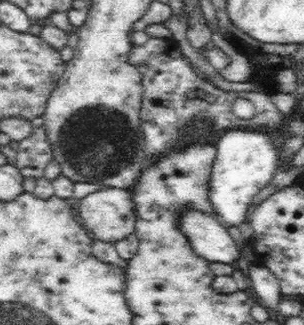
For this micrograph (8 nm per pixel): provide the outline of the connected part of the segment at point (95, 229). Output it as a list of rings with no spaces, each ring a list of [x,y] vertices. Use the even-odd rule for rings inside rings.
[[[106,187],[78,199],[79,217],[93,238],[115,244],[135,232],[138,218],[132,190]]]

